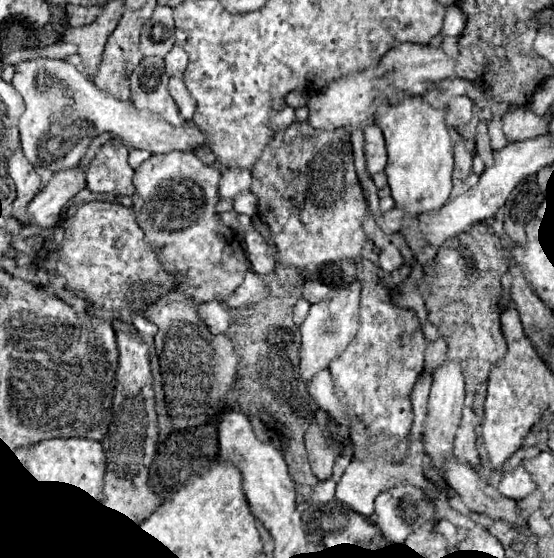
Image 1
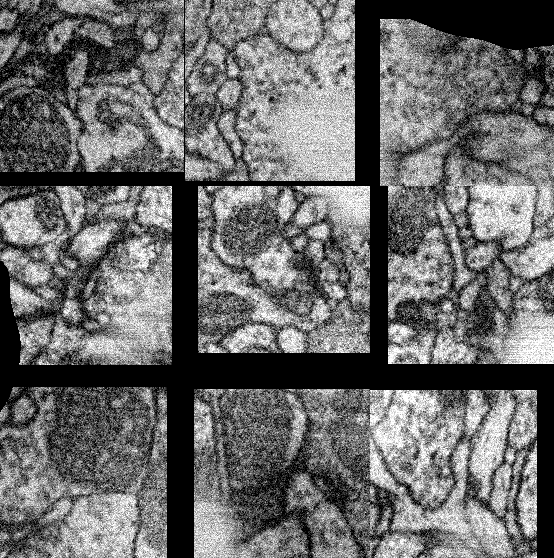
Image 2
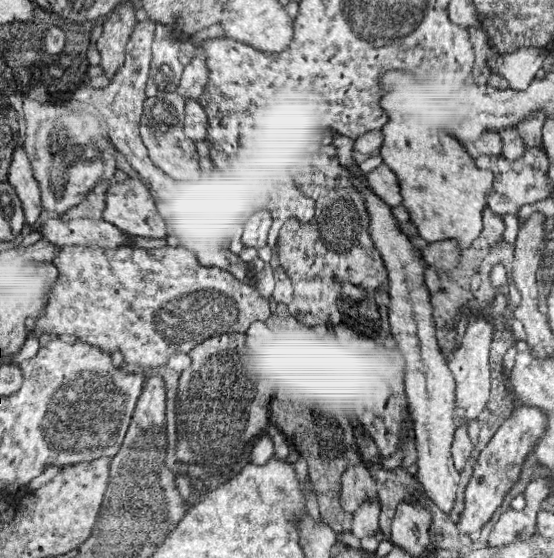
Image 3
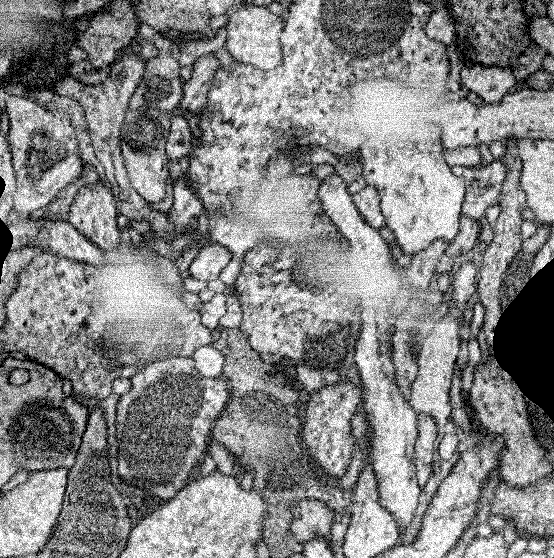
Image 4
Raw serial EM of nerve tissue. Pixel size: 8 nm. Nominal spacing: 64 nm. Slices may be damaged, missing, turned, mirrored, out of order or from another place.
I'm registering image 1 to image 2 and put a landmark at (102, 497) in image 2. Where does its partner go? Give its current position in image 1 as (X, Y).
(64, 442)

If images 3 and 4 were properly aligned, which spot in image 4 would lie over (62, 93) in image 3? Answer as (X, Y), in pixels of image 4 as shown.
(40, 83)

